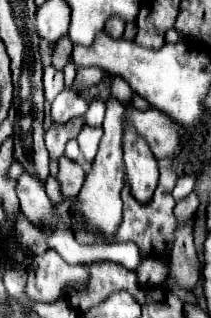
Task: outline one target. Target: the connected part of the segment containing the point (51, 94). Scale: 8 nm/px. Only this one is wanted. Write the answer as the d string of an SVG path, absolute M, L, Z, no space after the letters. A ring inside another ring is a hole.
M54 67L44 69L44 97L46 103L52 103L54 97L64 89L64 75L58 73Z

